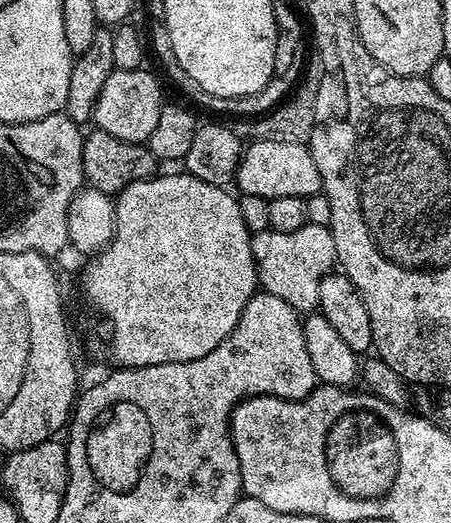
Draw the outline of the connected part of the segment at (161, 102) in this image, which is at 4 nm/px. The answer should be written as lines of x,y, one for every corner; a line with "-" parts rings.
147,69
138,71
112,71
98,93
91,122
99,130
118,137
118,141
147,144
150,133
154,133
154,124
158,122
158,113
162,113
166,102
160,83

